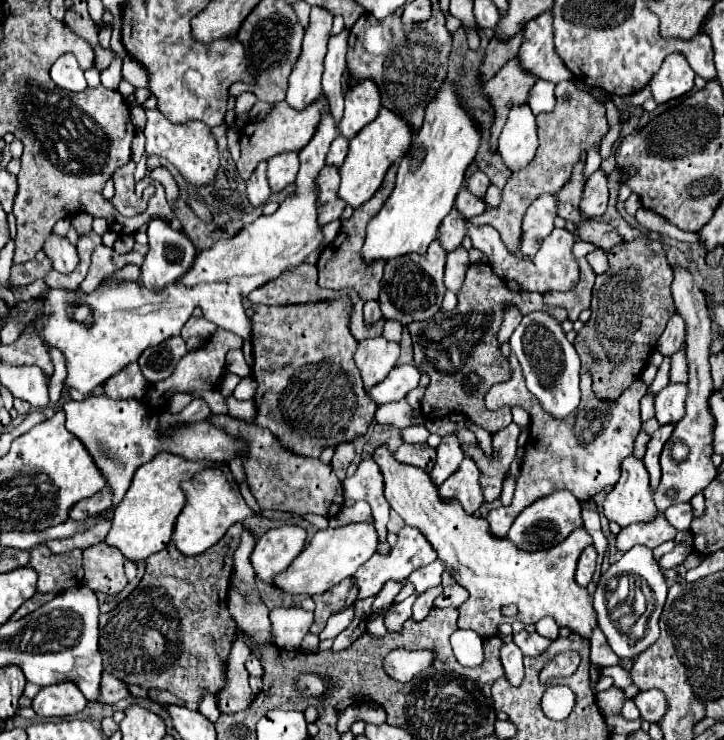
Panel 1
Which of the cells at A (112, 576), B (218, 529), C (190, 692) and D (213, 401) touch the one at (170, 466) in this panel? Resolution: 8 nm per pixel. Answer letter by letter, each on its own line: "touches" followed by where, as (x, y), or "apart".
A: touches (115, 547)
B: touches (185, 497)
C: touches (158, 551)
D: apart

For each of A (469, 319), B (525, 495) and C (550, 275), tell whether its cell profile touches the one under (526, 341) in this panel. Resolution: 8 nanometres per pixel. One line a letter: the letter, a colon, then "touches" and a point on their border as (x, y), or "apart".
A: touches (543, 311)
B: touches (536, 396)
C: apart

